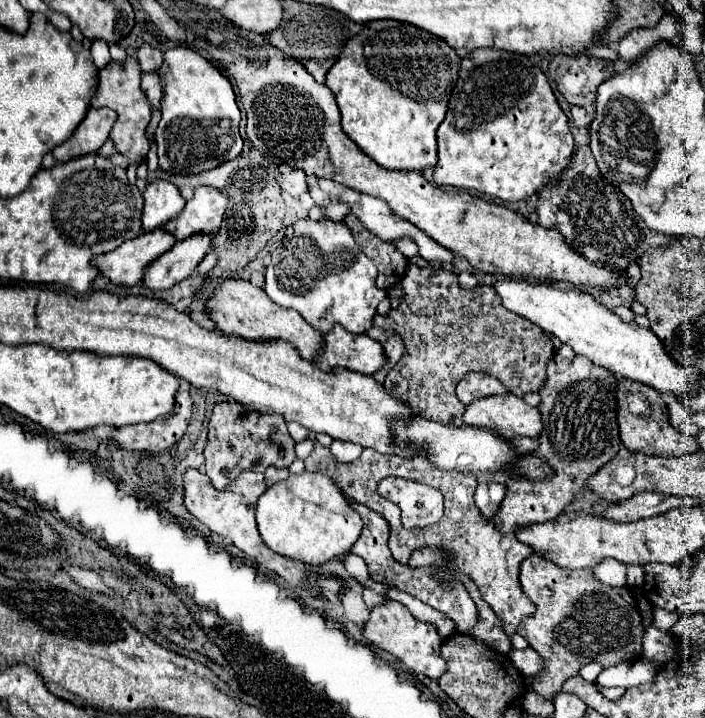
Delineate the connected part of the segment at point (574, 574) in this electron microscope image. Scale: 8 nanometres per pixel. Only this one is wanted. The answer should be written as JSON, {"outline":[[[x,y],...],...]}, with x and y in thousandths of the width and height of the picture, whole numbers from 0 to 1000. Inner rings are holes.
{"outline":[[[750,773],[739,784],[736,798],[742,826],[759,840],[759,854],[736,868],[733,882],[748,890],[773,921],[776,932],[759,946],[759,965],[782,974],[804,943],[821,937],[830,923],[847,921],[852,929],[867,929],[884,921],[901,921],[909,912],[912,862],[895,823],[855,815],[841,804],[838,792],[799,792],[782,781]],[[844,837],[844,851],[838,845]]]}

